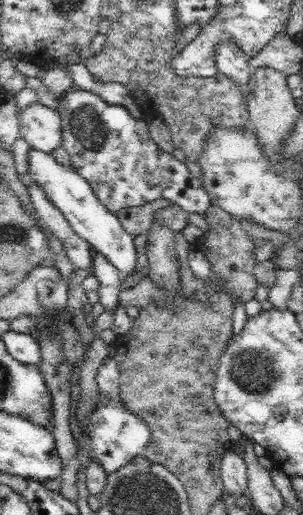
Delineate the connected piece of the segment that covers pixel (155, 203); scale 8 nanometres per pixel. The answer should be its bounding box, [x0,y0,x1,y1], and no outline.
[116,198,174,237]

